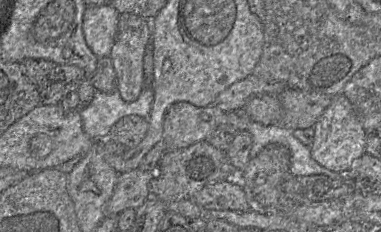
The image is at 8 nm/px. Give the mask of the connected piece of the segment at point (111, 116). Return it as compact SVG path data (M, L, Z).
M144 86L134 102L125 102L116 88L109 93L96 91L91 103L78 110L85 133L93 140L106 140L113 126L123 117L138 115L148 118L153 101L154 91L150 86Z

